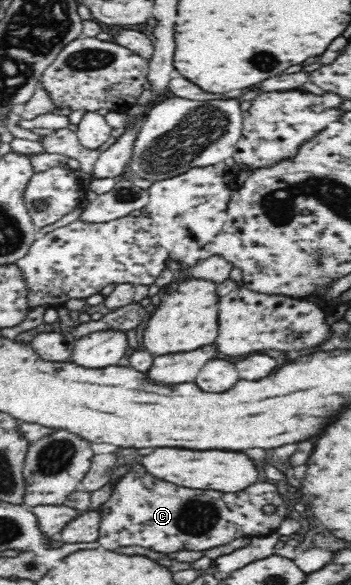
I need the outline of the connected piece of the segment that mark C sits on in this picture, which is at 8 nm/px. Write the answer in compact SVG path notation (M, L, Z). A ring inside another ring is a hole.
M130 464L128 472L114 483L113 492L109 499L98 508L101 516L98 544L116 550L121 546L143 546L156 552L172 554L178 550L208 550L220 544L226 544L240 536L268 536L275 532L287 514L284 497L276 490L276 486L268 482L252 484L244 490L227 493L218 490L188 490L166 480L156 480L149 472L144 472L142 464ZM266 504L276 506L273 514L265 514L262 508Z

